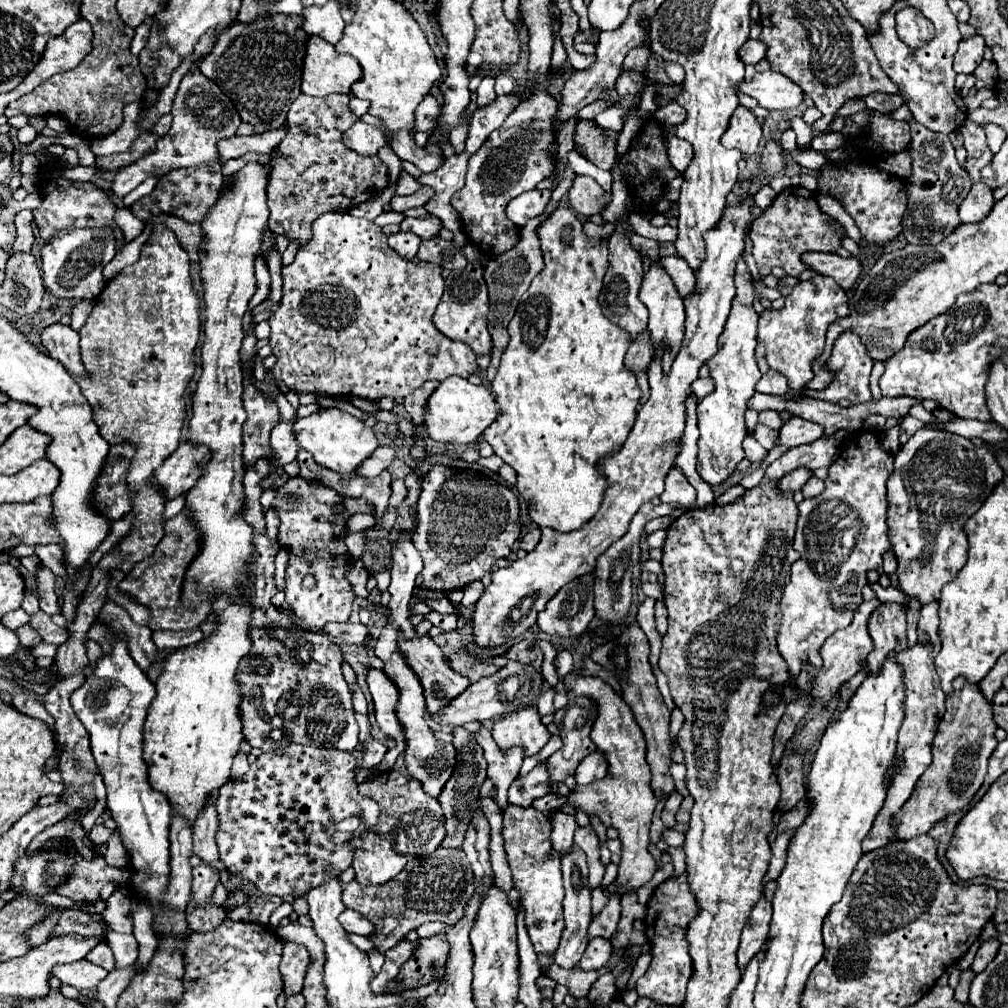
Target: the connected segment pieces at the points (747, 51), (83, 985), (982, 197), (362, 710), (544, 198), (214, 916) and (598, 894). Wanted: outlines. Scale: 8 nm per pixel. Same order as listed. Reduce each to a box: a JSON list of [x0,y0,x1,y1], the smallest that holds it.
[[739,40,765,64],[53,960,107,990],[959,182,995,222],[351,686,367,714],[507,190,551,228],[186,897,225,932],[591,887,609,917]]

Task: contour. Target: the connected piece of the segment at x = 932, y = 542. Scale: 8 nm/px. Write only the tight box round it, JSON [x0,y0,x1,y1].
[887,428,1003,606]

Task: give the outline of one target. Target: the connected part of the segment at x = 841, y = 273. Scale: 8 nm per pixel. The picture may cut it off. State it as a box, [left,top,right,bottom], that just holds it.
[801,252,861,290]

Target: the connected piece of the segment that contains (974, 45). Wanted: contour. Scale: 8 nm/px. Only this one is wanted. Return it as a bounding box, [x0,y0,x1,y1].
[953,36,987,74]

